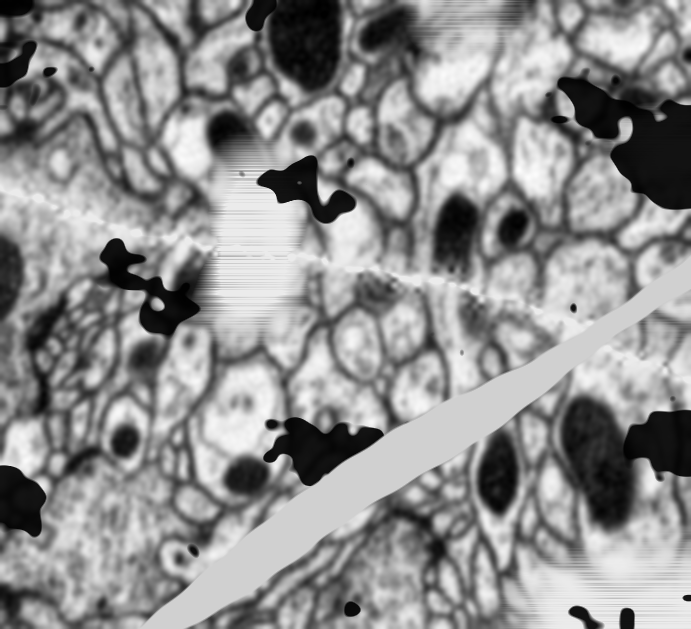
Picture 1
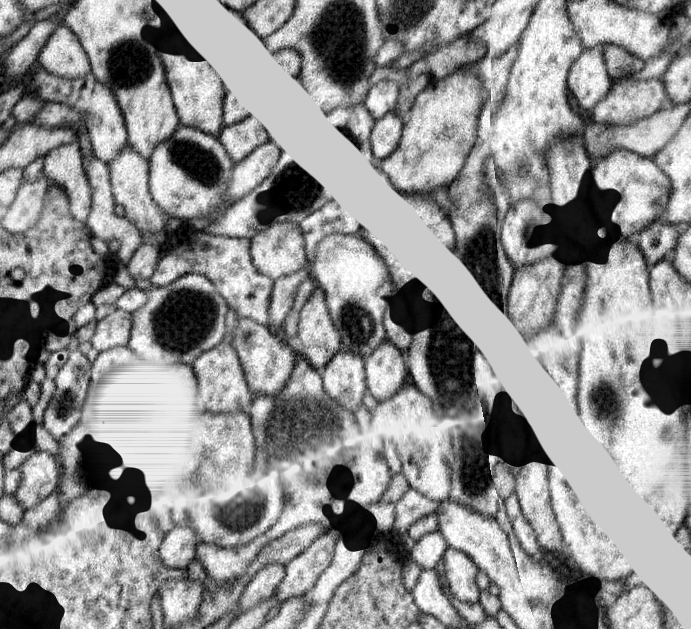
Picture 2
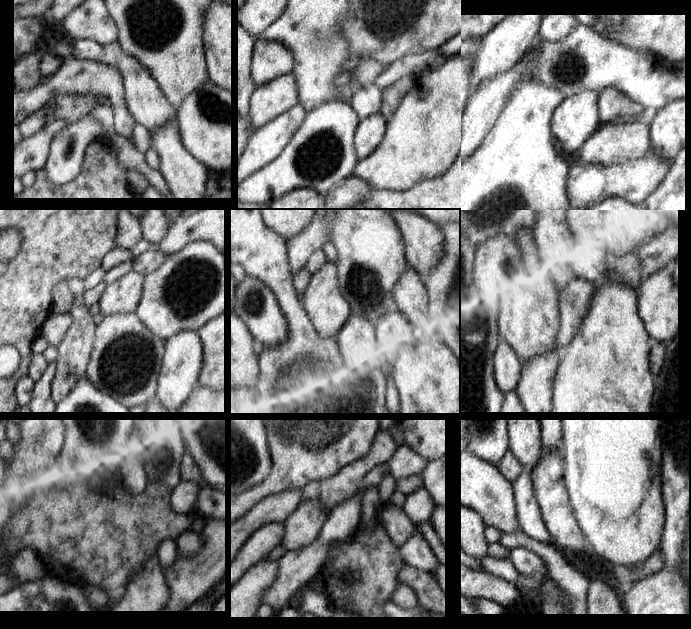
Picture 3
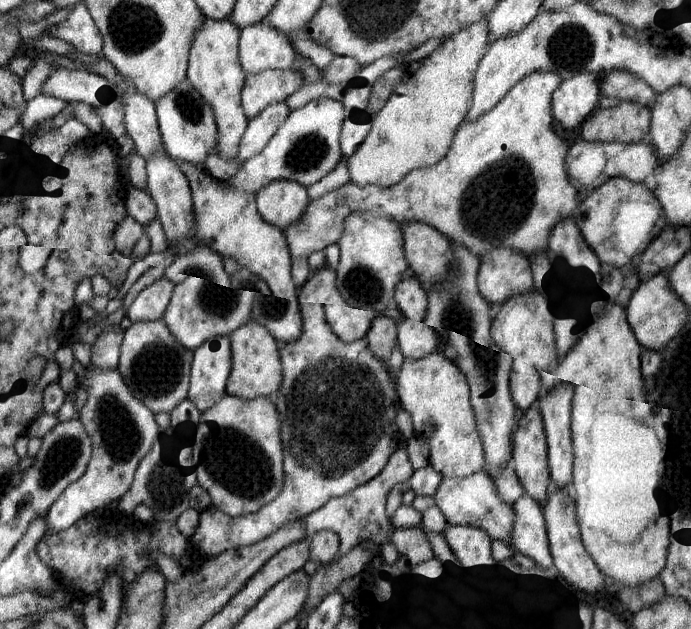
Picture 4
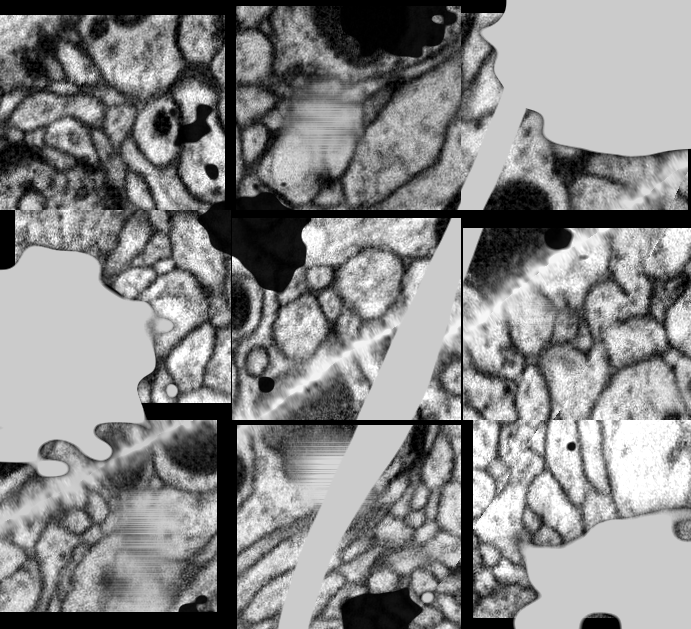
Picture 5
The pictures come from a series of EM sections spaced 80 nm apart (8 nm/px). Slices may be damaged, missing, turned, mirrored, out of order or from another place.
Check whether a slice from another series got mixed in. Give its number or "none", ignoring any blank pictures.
none

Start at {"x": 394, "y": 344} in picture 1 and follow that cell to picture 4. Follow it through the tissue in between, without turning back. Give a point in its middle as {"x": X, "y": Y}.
{"x": 418, "y": 338}

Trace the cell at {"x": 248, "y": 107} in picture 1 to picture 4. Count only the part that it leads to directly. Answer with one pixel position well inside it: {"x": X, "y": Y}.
{"x": 267, "y": 88}

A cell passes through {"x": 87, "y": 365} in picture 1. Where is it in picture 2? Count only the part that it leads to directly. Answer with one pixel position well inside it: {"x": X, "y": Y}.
{"x": 73, "y": 383}

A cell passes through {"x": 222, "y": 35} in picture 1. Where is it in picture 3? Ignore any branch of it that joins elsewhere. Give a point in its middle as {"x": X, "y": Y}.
{"x": 319, "y": 8}

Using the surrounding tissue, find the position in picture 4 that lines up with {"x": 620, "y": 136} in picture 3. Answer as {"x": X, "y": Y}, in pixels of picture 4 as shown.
{"x": 622, "y": 114}

